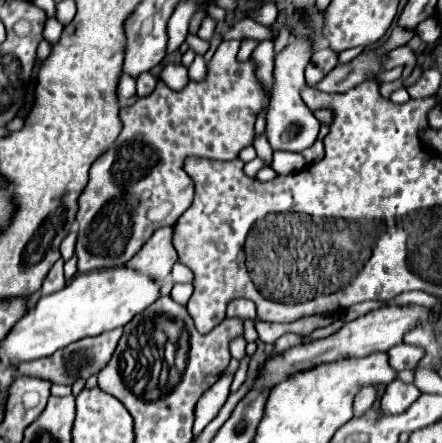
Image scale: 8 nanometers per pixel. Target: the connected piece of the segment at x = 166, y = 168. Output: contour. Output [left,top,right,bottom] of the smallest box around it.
[78,40,268,272]

